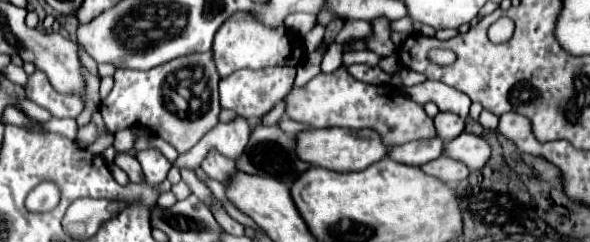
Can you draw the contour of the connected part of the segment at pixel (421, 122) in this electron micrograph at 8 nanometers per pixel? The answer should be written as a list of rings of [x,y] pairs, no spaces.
[[[341,65],[335,73],[319,73],[303,89],[293,89],[287,97],[287,115],[293,121],[307,123],[311,127],[347,127],[347,129],[375,129],[383,135],[387,145],[401,145],[415,139],[435,137],[433,119],[427,117],[421,105],[411,101],[403,91],[397,93],[389,87],[377,87],[353,79]]]

